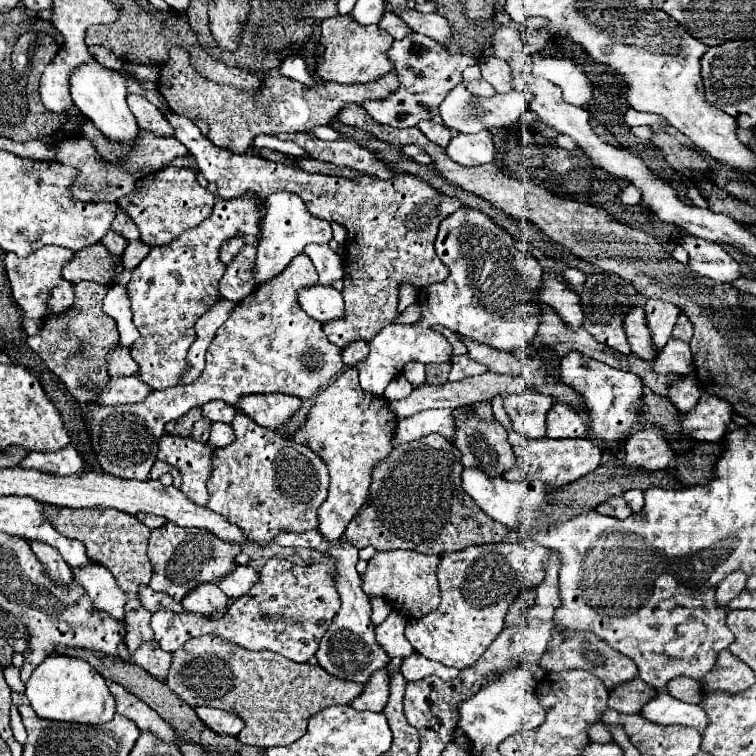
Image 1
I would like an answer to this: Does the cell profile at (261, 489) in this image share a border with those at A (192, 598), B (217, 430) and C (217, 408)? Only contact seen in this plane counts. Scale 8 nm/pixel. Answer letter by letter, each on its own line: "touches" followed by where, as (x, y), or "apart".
A: apart
B: touches (231, 441)
C: touches (234, 414)

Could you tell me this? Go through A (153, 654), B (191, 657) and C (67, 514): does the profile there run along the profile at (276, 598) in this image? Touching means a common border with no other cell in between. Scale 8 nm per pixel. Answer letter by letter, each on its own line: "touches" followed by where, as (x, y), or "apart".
A: touches (161, 647)
B: touches (242, 647)
C: touches (150, 626)

